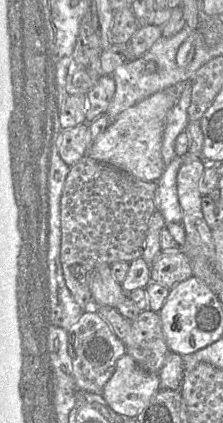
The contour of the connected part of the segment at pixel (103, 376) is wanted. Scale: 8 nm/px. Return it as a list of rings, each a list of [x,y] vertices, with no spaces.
[[[95,307],[84,309],[80,319],[67,330],[67,334],[68,351],[76,383],[85,391],[102,394],[119,358],[127,353],[124,342],[116,336]]]

